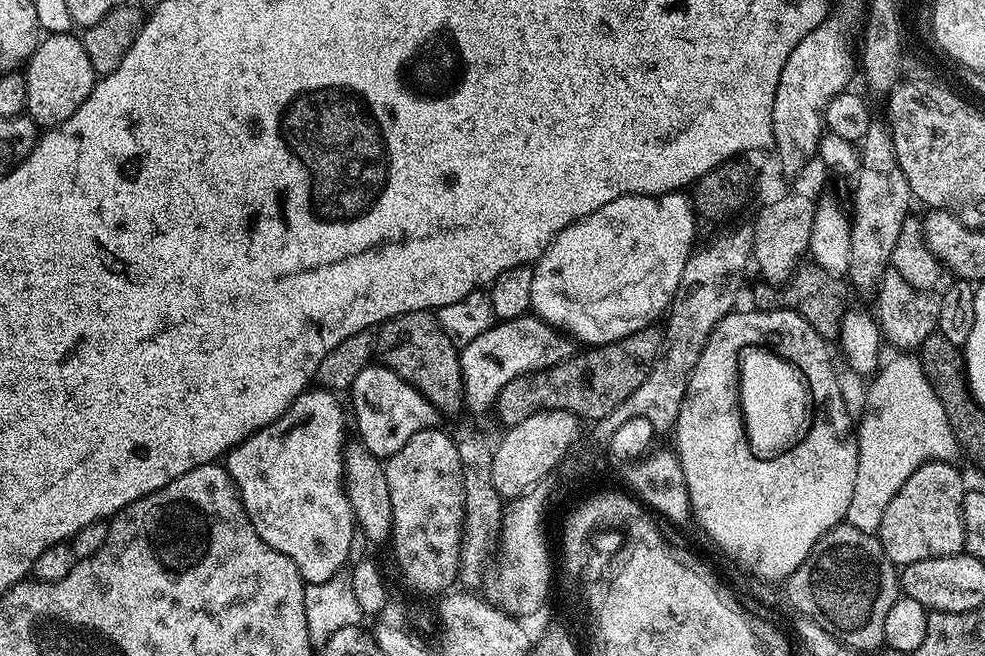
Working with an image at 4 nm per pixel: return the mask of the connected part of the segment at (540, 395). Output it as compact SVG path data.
M649 326L621 340L582 350L586 352L577 351L569 360L537 372L526 372L506 382L496 399L494 413L504 426L526 422L530 414L546 410L566 410L581 421L598 422L618 410L618 406L646 382L646 374L650 374L654 362L660 357L661 347L661 329Z

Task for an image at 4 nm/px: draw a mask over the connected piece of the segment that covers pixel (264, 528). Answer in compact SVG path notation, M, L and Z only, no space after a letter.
M309 387L293 400L292 404L284 411L282 416L274 422L270 422L264 428L260 428L257 432L253 432L251 436L246 437L240 444L233 445L226 453L228 476L232 479L233 484L236 485L236 491L240 494L240 501L244 503L244 509L250 518L250 522L254 526L254 530L258 530L262 542L266 542L278 554L286 554L286 558L290 558L290 562L294 562L294 566L298 566L300 576L304 579L305 584L326 582L326 578L334 578L338 575L341 569L343 569L340 567L342 567L344 563L346 563L345 565L349 563L348 555L352 552L352 535L357 535L358 532L356 515L352 512L346 481L344 479L344 470L346 467L344 412L346 416L346 408L345 405L344 408L340 405L339 398L341 397L337 395L335 391L329 391L325 387Z

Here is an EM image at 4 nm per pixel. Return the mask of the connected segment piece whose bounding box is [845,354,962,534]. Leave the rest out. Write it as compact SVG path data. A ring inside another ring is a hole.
M896 354L896 357L894 357L888 365L887 364L888 361L871 377L870 383L872 383L872 385L868 388L868 409L865 410L864 417L862 417L861 420L859 417L858 420L858 431L856 434L856 441L858 442L858 476L855 479L850 509L845 516L847 523L852 526L857 526L858 530L865 530L865 532L870 534L879 531L882 522L882 514L885 512L886 506L890 504L890 499L905 485L906 480L910 478L911 474L914 474L914 470L916 470L918 466L928 463L929 460L947 460L952 462L957 459L955 456L957 455L959 457L962 452L960 443L956 441L954 430L946 418L946 410L942 410L942 402L938 402L938 398L934 394L934 390L926 378L926 374L922 370L919 359L912 354Z

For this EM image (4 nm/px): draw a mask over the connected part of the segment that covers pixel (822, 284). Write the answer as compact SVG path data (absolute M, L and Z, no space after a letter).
M815 262L807 263L801 263L779 286L767 282L756 282L752 288L751 307L761 312L768 312L771 308L789 308L791 312L806 318L806 322L810 322L810 326L814 326L816 333L824 340L835 341L840 335L844 313L850 308L849 285L841 277L830 274Z

